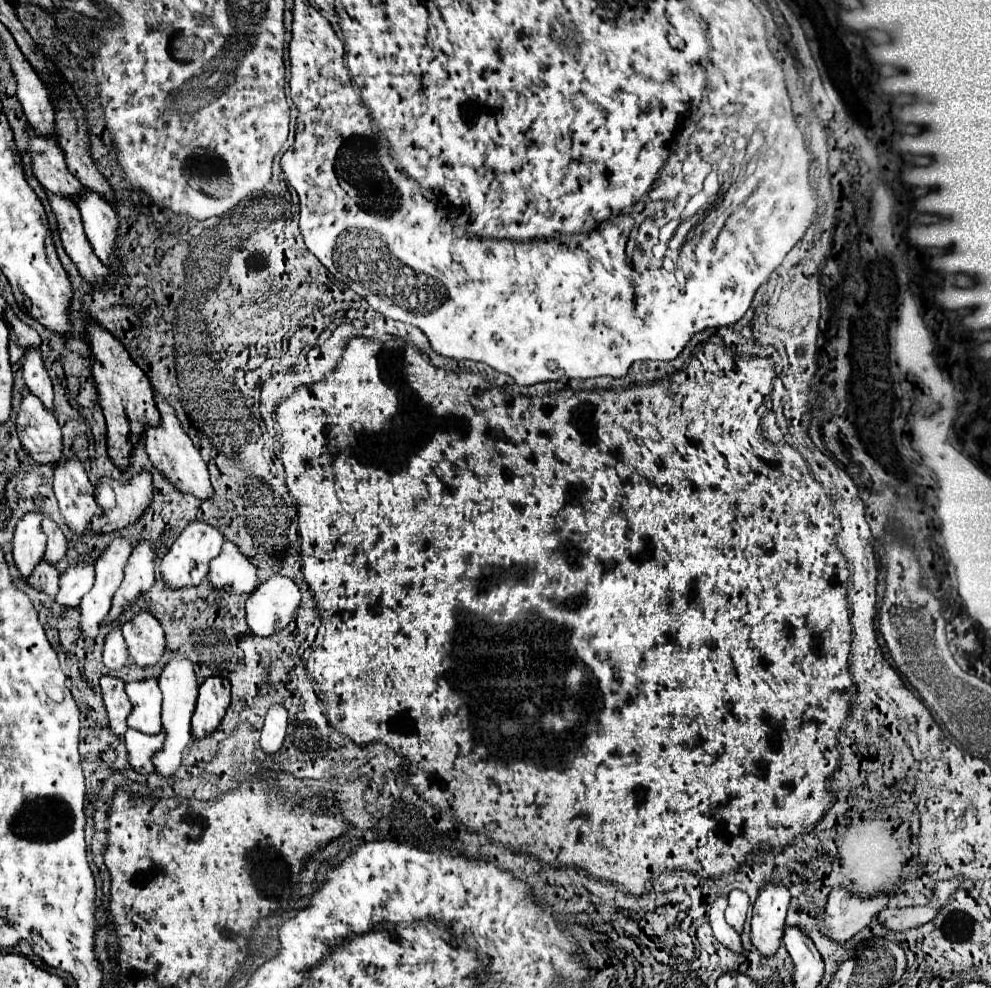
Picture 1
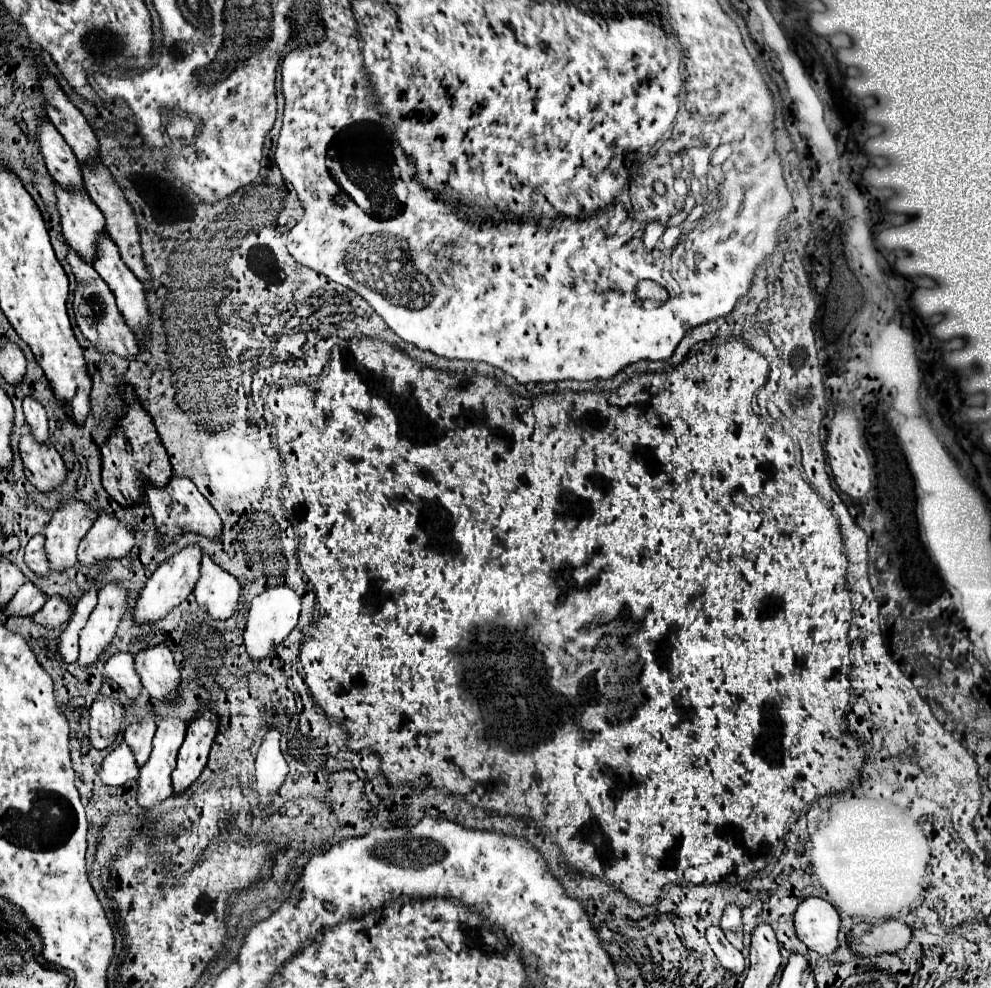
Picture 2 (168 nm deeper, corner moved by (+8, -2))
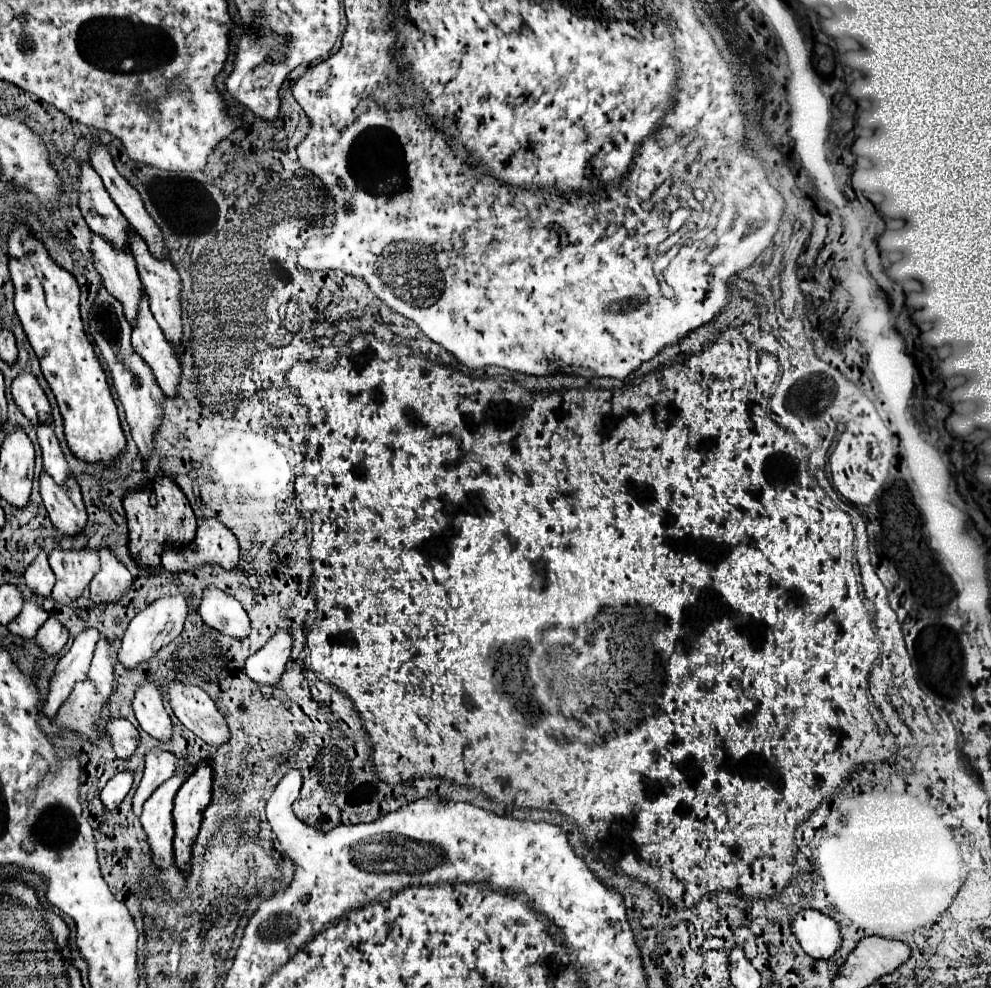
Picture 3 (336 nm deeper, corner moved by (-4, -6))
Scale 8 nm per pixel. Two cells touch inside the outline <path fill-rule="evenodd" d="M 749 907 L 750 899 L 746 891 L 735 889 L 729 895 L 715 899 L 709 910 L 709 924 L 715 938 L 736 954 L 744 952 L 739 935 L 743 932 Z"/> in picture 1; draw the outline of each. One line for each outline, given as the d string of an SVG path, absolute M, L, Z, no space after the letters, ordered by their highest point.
M732 890L730 891L728 898L728 907L725 911L725 920L730 924L731 928L737 934L742 934L744 922L747 919L747 912L750 907L750 899L746 891Z
M720 896L715 899L711 910L709 910L710 927L720 944L723 944L725 948L730 948L730 951L732 950L736 954L742 954L744 948L742 948L741 937L725 920L726 907L728 907L727 896Z

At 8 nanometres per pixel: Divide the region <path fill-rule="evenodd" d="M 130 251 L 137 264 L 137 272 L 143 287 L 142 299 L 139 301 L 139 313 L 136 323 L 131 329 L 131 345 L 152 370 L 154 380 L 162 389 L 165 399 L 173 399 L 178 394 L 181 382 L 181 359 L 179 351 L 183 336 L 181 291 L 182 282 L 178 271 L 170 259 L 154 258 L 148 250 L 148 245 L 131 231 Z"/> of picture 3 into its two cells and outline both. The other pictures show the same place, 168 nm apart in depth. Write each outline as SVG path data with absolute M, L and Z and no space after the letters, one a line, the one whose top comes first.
M131 231L130 251L134 255L137 264L137 272L142 283L143 291L149 299L150 312L152 312L156 322L162 327L162 333L169 342L173 343L173 348L179 362L182 353L179 351L183 336L182 310L181 310L181 291L182 282L178 271L174 268L170 259L154 258L148 250L148 245L139 238L138 234Z
M144 292L139 301L139 313L131 329L131 345L152 370L154 380L162 389L165 399L173 399L178 394L181 382L181 363L175 354L173 343L165 338L162 327L150 312L149 299Z

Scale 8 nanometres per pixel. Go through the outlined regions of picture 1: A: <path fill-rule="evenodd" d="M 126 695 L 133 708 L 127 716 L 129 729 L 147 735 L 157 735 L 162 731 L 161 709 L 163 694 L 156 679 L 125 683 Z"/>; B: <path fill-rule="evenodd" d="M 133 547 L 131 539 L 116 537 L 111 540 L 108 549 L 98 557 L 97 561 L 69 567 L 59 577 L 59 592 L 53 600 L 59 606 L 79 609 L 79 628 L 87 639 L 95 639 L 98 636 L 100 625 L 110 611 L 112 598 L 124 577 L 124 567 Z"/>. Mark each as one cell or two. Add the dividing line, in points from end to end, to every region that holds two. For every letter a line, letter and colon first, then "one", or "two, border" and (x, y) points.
A: one
B: two, border (94, 562), (94, 581), (81, 598), (78, 604), (79, 608)

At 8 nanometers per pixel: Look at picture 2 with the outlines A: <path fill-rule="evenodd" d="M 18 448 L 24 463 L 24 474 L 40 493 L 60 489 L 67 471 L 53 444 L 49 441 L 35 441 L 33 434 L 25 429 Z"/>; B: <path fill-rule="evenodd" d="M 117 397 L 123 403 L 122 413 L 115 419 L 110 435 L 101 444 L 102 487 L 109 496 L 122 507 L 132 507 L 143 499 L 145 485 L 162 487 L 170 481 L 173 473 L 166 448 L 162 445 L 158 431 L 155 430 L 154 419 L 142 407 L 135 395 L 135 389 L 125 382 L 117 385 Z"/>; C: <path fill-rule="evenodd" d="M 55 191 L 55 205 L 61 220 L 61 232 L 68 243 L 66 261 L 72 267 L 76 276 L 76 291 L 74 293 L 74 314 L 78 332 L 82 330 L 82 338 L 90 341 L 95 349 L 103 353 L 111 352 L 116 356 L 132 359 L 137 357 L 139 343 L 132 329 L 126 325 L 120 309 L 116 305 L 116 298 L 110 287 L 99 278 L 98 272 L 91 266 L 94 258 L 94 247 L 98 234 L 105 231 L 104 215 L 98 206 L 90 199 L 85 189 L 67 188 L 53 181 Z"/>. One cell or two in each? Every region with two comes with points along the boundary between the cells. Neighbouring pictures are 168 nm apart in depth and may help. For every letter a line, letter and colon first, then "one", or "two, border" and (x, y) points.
A: one
B: one
C: two, border (68, 245), (79, 253), (90, 263)

